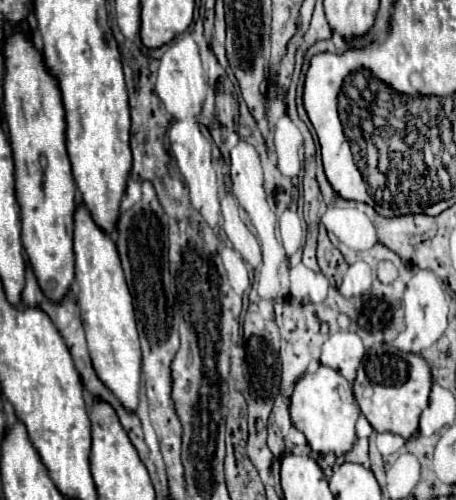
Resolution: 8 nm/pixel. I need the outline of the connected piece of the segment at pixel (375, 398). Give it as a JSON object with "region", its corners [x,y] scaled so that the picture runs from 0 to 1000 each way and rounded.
{"region":[[[840,686],[809,698],[783,742],[774,778],[792,826],[805,834],[822,862],[853,862],[897,878],[919,858],[919,830],[936,814],[945,762],[945,738],[923,710],[884,706]]]}

